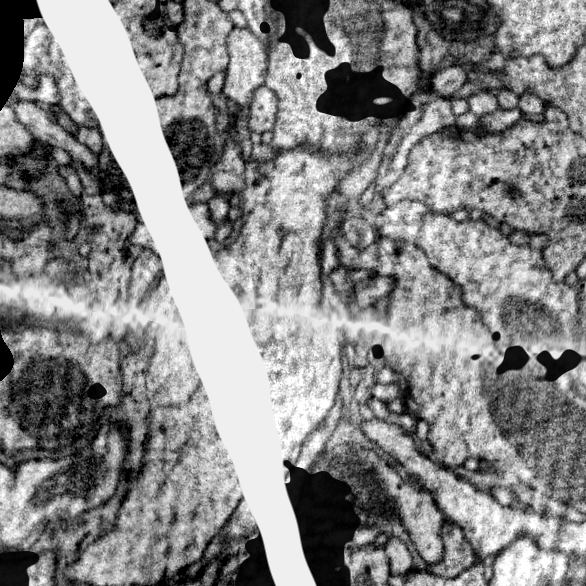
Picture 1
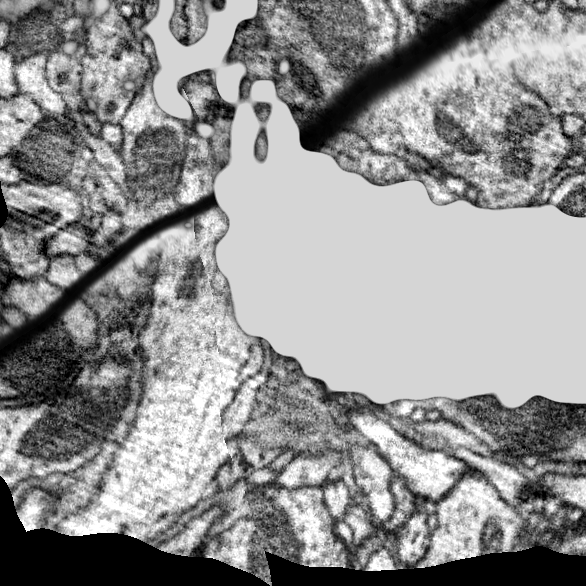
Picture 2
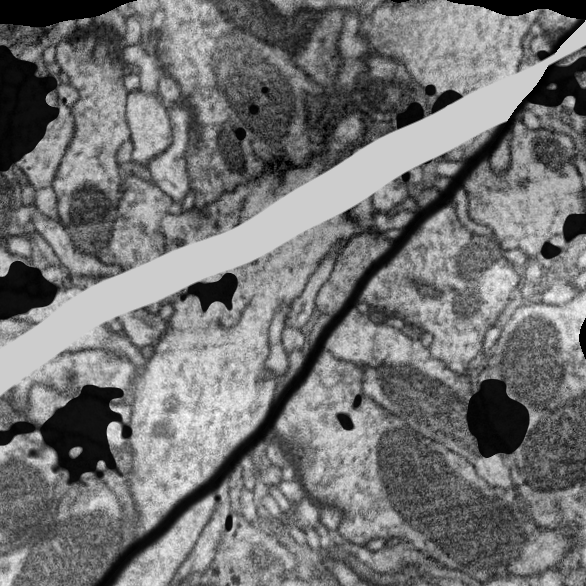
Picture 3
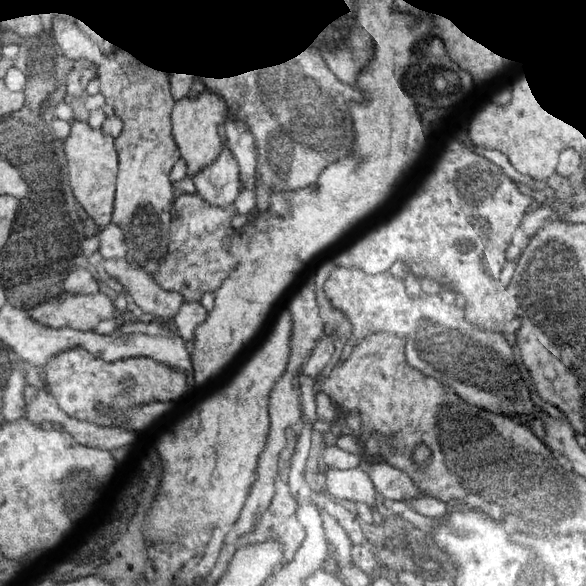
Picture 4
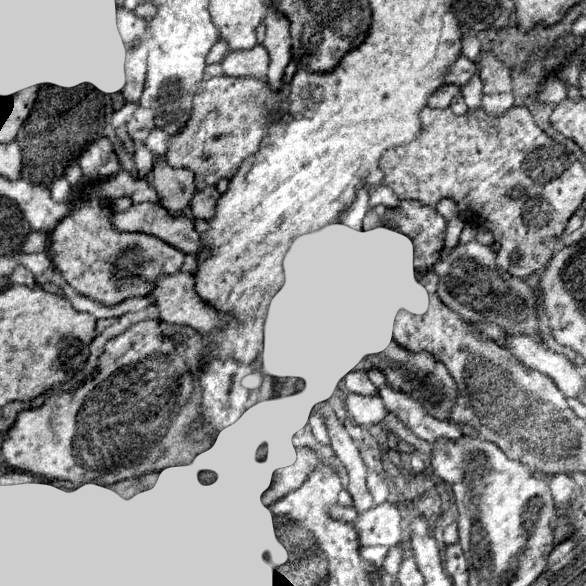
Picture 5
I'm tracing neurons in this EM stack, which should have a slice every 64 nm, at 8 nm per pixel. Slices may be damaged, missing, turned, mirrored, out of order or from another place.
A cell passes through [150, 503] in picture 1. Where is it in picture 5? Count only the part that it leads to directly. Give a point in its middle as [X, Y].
[273, 248]

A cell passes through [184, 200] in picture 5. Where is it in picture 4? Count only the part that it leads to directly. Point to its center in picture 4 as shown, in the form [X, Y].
[152, 298]

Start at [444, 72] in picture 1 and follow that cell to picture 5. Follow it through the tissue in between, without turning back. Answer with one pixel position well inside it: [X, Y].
[459, 75]

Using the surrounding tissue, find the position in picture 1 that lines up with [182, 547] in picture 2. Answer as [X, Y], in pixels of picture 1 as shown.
[200, 579]

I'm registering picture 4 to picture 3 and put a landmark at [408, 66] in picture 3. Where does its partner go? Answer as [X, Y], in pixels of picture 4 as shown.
[443, 50]

